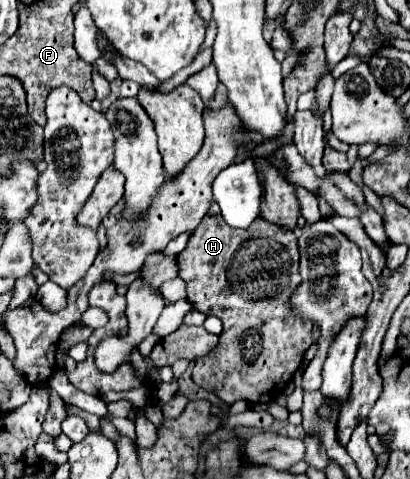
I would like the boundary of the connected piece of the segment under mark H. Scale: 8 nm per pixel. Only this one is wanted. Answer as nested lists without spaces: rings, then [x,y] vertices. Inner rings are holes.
[[[214,202],[208,214],[202,218],[200,226],[190,236],[186,250],[178,256],[178,262],[180,278],[188,282],[188,302],[204,314],[218,316],[224,324],[224,332],[220,334],[218,346],[204,358],[196,360],[192,380],[200,388],[216,394],[226,404],[234,404],[238,400],[246,400],[248,404],[274,402],[286,390],[294,372],[302,364],[304,352],[314,344],[312,320],[304,322],[298,316],[292,316],[288,308],[290,294],[296,290],[294,286],[300,286],[300,252],[294,232],[288,232],[272,222],[264,222],[262,218],[258,218],[248,230],[232,230],[224,222],[224,218],[220,218],[220,208]],[[264,300],[276,302],[270,304],[270,310],[274,310],[276,306],[276,322],[260,322],[260,310],[262,314],[264,310],[268,310],[268,304],[264,304]]]

